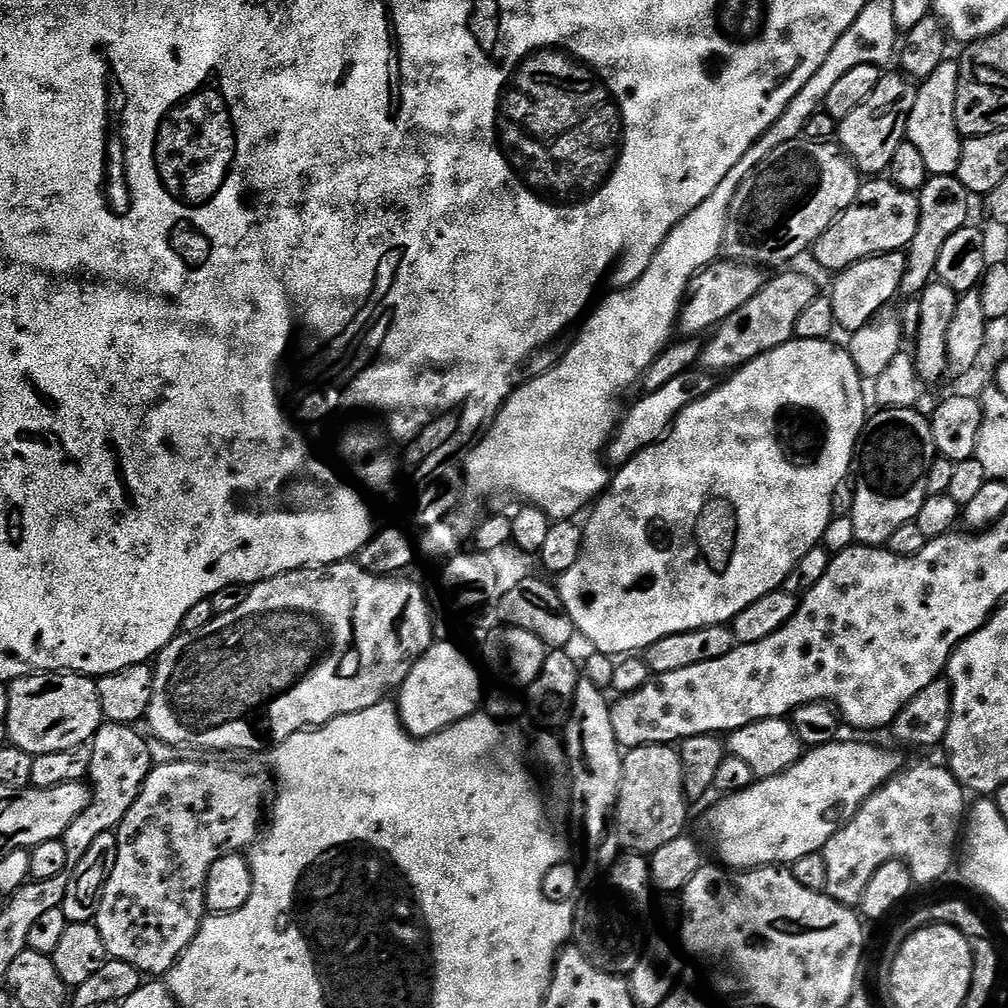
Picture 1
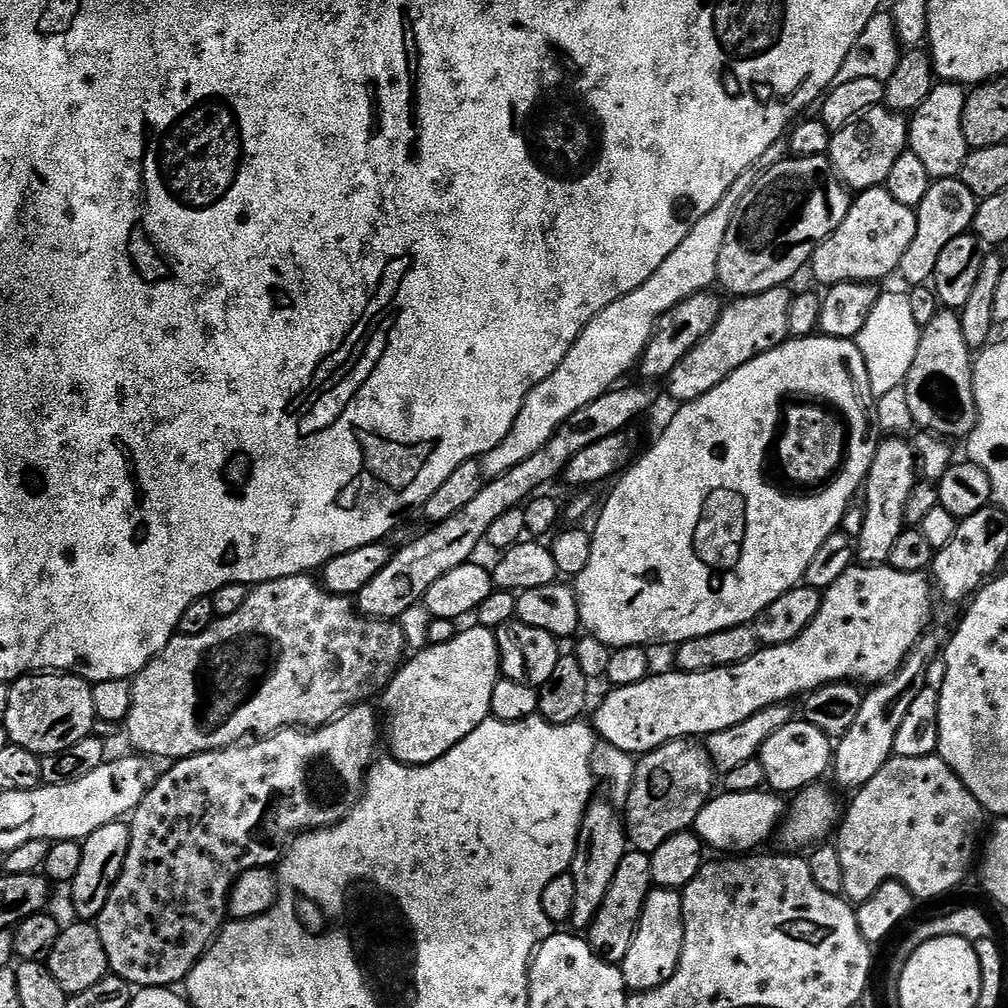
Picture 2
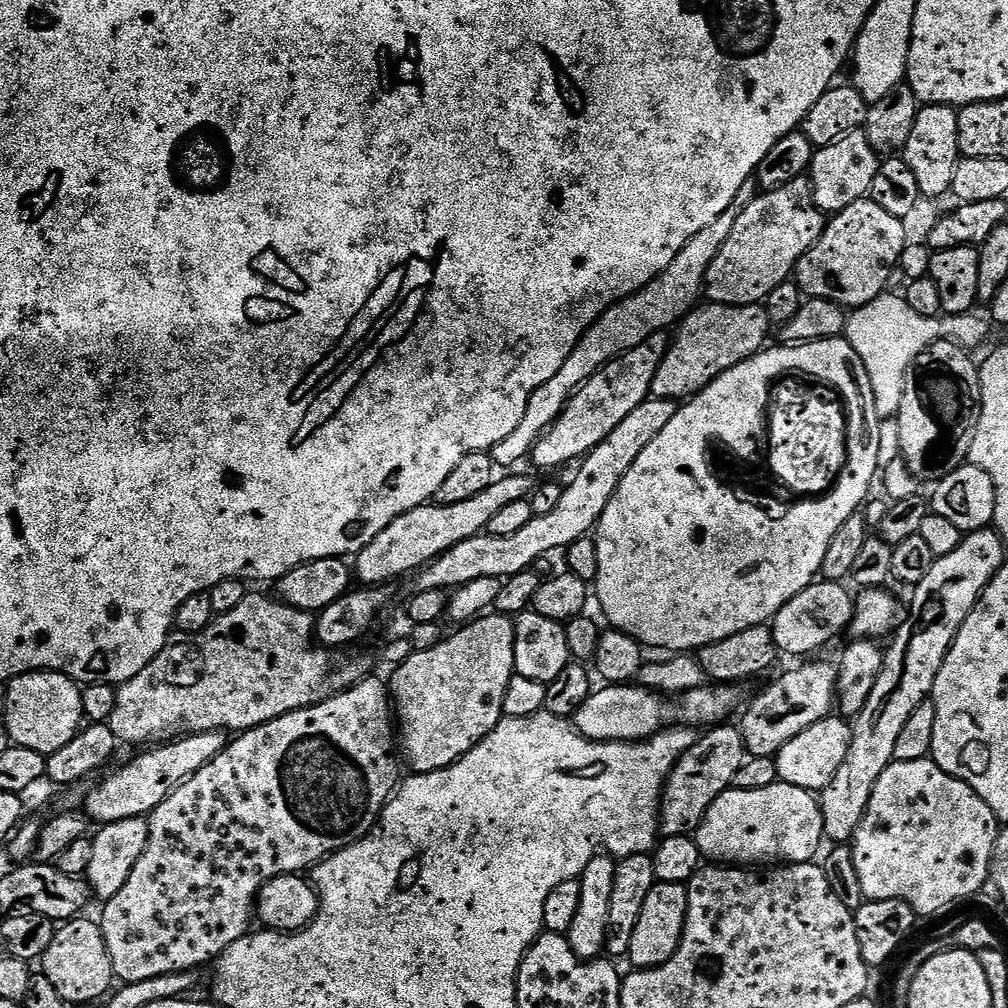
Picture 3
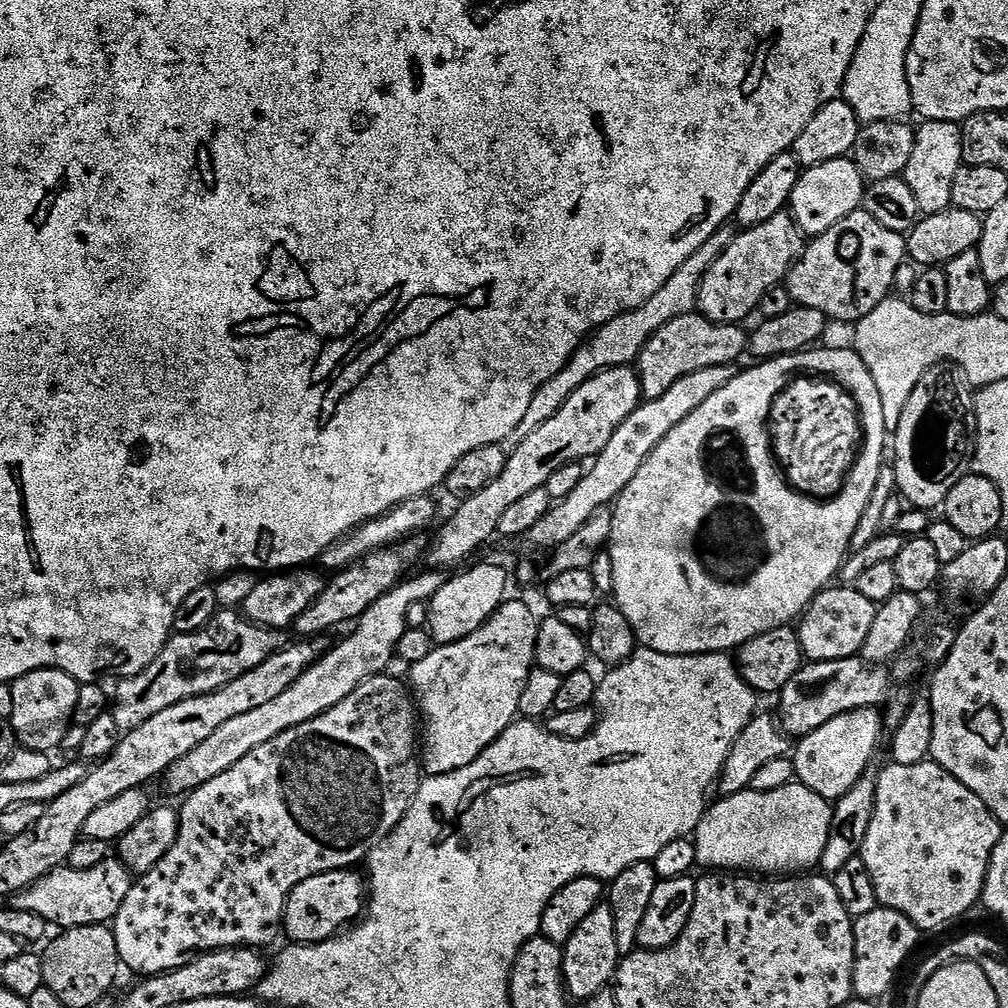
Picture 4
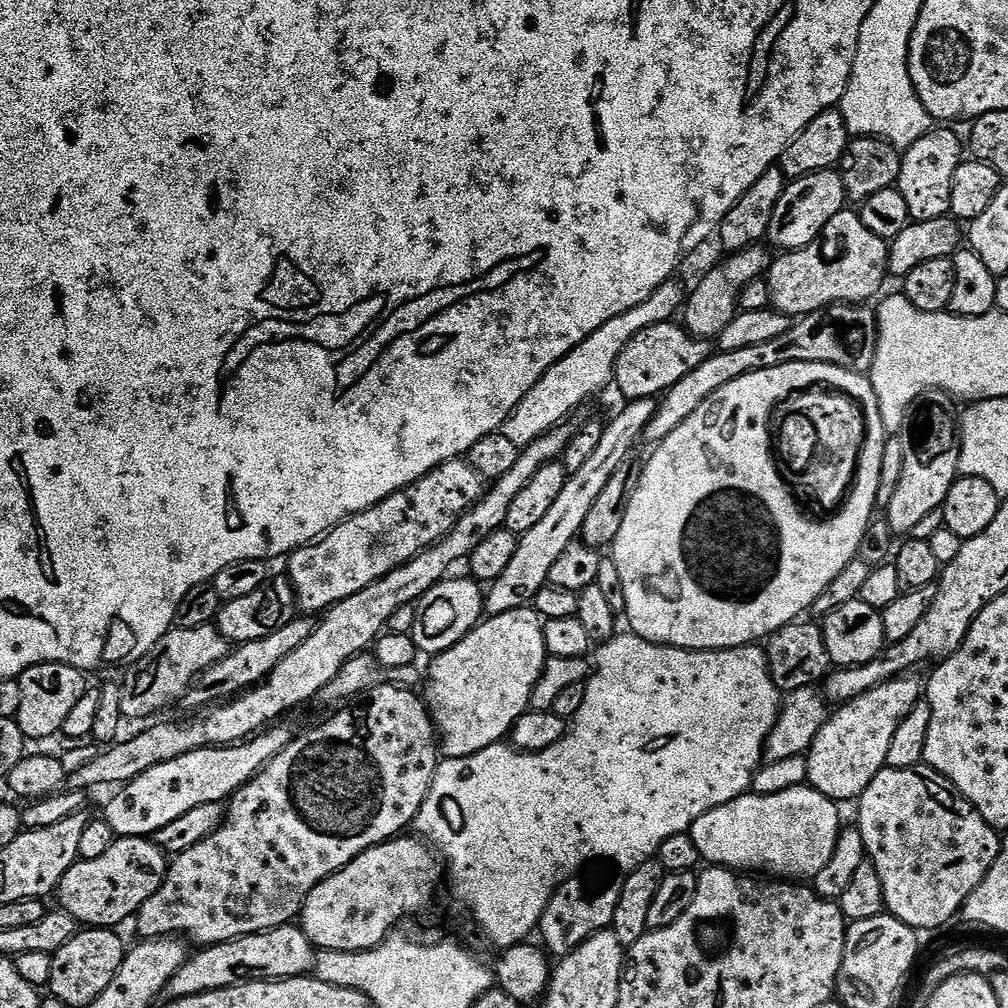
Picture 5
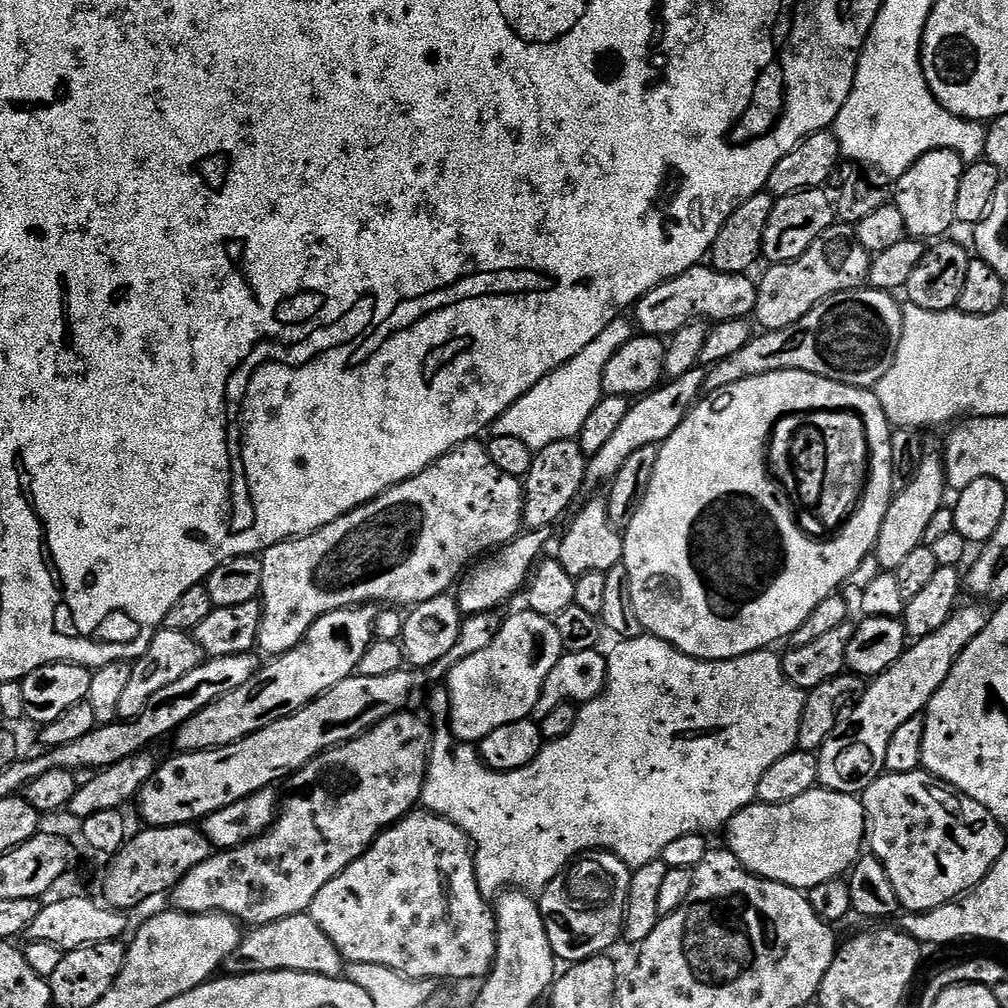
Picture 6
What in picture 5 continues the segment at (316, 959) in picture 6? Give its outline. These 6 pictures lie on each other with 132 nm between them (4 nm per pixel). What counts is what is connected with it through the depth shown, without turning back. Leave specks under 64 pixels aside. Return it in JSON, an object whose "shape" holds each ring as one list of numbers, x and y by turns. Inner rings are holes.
{"shape":[[295,923,283,924,230,942,209,944,193,951,188,961,178,966,174,978,166,982,162,1000,170,1006,182,998,226,990,250,980,289,980,295,976,306,976,313,971,317,955,317,949,312,947,310,938,306,938,304,931]]}

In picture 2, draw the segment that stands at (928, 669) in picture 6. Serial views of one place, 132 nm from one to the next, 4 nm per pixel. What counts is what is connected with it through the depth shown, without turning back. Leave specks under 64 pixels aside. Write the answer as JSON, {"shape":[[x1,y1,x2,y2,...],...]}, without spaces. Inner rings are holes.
{"shape":[[794,718,782,730,774,730,770,738,762,746,758,757,767,787,773,793,799,794,806,788,813,787,824,775,829,775,834,764,833,737,822,734,818,726,814,726,806,719]]}

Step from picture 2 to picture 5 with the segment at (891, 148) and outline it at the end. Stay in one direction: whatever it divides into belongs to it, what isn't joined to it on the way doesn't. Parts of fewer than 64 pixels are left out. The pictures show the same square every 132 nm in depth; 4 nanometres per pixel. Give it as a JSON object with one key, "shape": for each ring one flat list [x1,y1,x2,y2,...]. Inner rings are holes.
{"shape":[[839,171,815,172,809,176,797,176,785,183,782,198,774,206,774,218,770,218,767,243,781,253,796,252,810,246,822,234,822,230,834,218,834,214,845,211,846,193]]}

